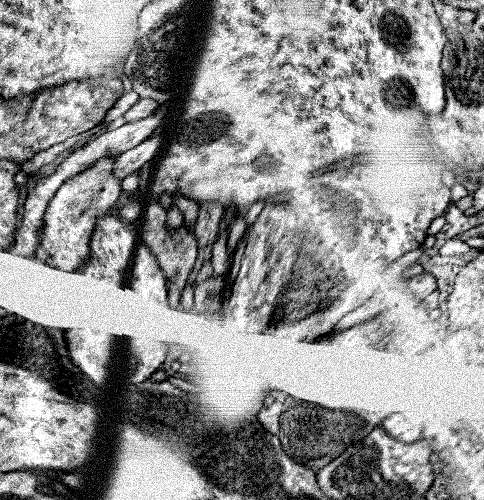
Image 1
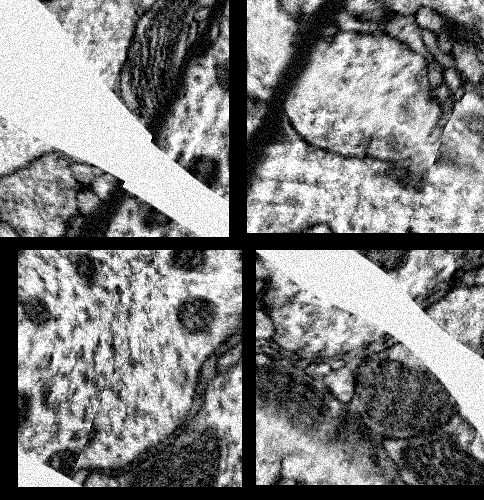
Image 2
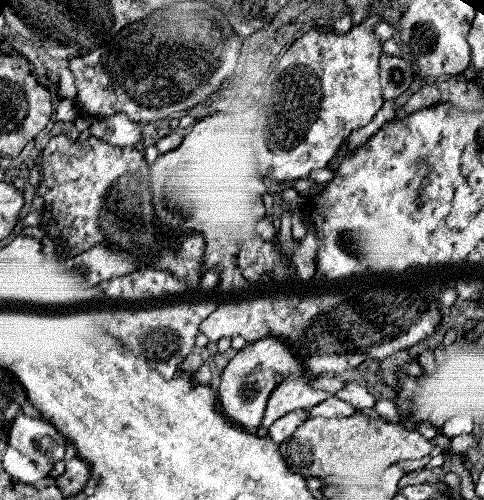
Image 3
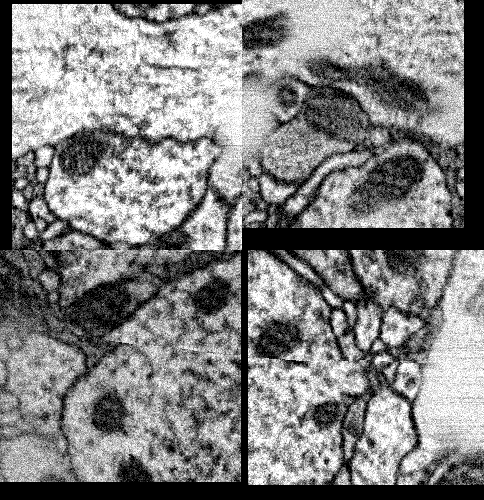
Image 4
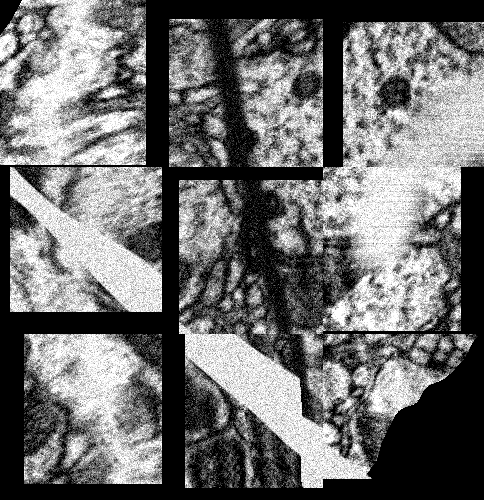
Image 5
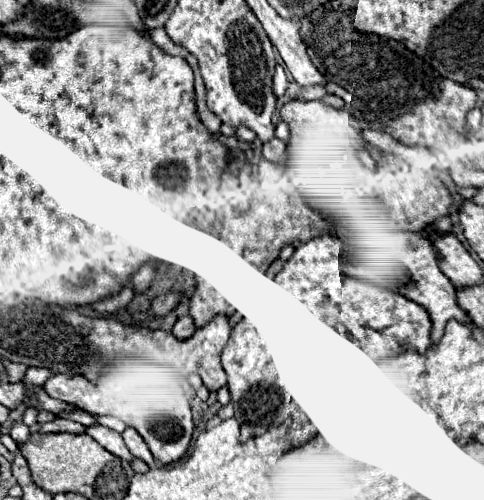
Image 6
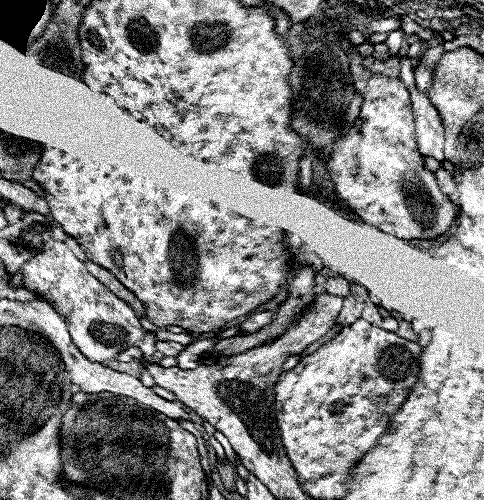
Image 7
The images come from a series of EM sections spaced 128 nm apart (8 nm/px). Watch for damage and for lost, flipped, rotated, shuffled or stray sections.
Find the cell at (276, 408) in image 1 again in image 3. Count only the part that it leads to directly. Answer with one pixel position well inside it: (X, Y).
(290, 396)

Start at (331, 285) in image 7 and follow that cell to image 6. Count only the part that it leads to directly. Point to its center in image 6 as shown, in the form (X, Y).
(183, 327)

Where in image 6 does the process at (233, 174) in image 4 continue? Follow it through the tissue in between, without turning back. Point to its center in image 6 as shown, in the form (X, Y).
(480, 302)

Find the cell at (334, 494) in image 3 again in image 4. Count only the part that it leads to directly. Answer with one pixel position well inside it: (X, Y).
(283, 98)

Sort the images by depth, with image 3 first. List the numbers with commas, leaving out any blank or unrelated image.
3, 6, 7, 4, 1, 2, 5

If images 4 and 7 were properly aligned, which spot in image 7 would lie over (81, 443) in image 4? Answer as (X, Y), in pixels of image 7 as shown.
(188, 8)

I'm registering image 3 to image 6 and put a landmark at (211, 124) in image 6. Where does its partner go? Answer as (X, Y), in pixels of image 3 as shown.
(311, 179)

